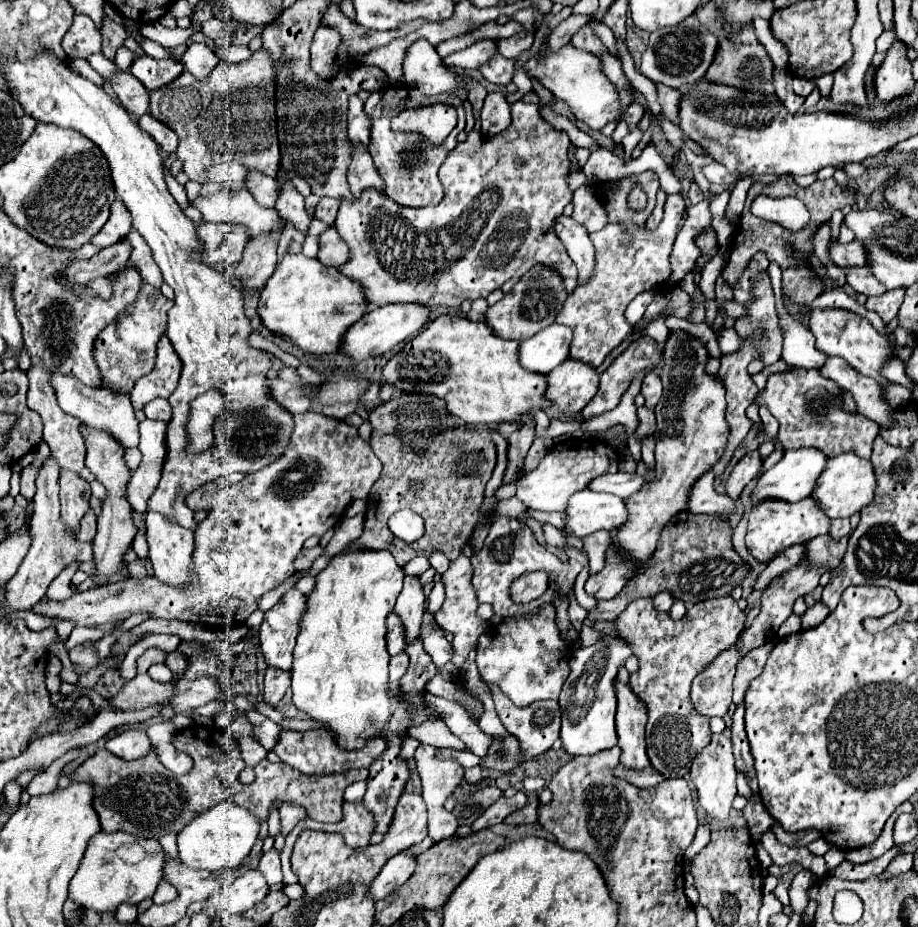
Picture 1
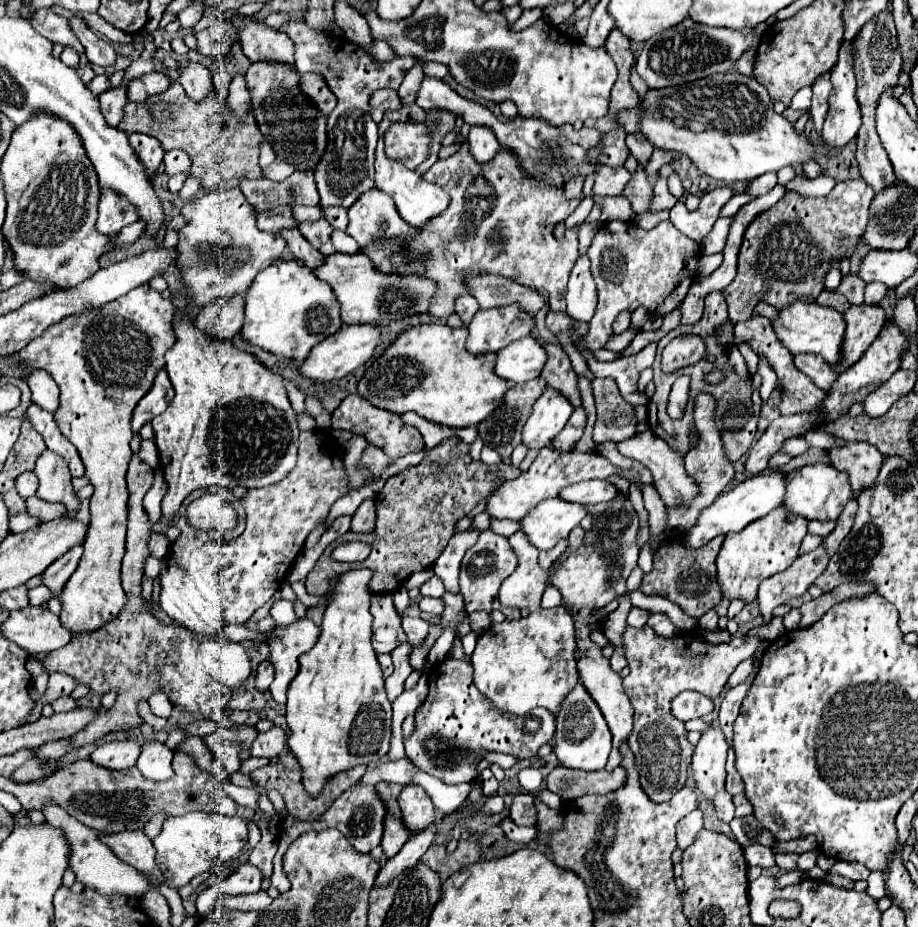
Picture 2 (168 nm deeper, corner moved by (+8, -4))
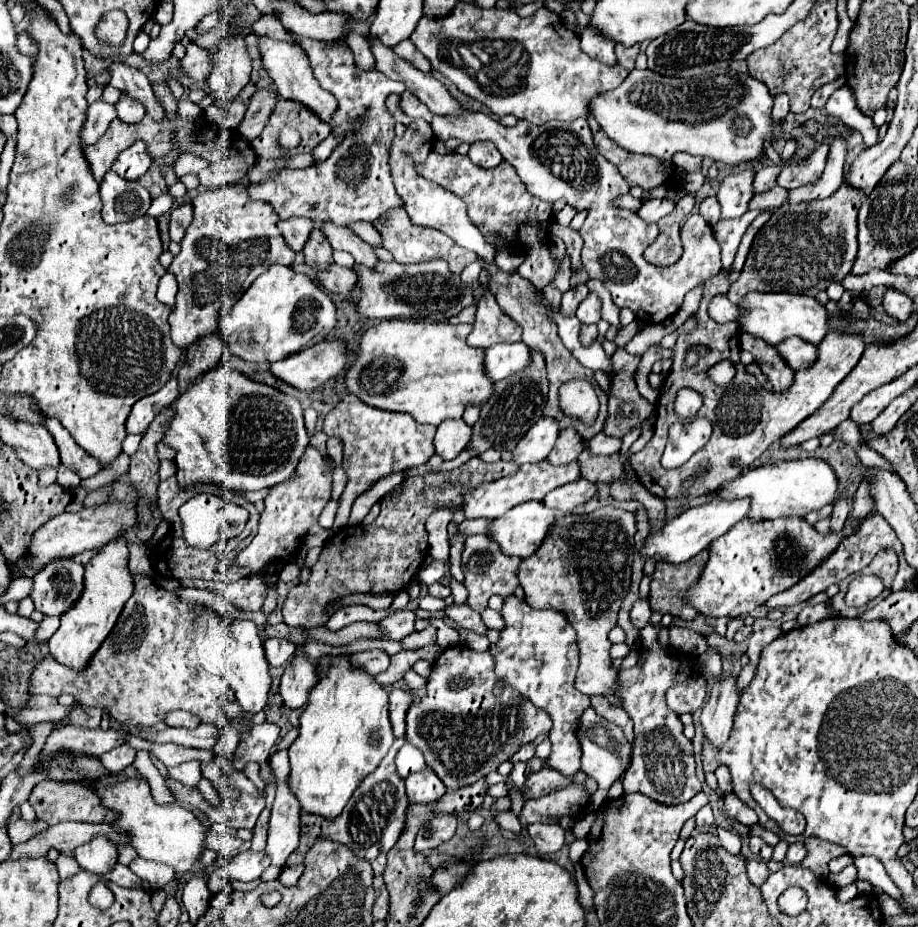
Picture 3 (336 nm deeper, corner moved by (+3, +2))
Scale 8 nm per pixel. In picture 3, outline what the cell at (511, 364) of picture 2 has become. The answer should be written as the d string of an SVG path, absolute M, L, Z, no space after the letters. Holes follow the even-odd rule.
M499 343L491 349L485 349L483 369L491 381L501 381L511 373L519 373L519 369L527 367L529 347L525 343Z

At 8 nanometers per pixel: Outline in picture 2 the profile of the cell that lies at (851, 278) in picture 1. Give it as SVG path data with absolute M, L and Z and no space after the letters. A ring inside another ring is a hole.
M866 283L866 289L864 289L864 303L866 305L874 305L874 303L880 303L886 295L888 287L884 283Z

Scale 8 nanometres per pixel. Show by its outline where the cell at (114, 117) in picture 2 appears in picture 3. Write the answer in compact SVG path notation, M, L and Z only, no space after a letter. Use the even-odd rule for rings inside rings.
M95 101L93 105L89 105L87 109L87 121L83 123L83 129L79 133L79 141L81 145L93 145L105 131L107 125L115 119L115 105L103 103L103 101Z

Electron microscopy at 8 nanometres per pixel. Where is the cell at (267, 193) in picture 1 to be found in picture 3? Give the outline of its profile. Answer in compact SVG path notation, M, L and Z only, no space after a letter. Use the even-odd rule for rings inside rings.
M293 217L291 221L281 221L279 229L281 229L287 245L295 253L301 253L313 231L313 221L307 221L305 217Z

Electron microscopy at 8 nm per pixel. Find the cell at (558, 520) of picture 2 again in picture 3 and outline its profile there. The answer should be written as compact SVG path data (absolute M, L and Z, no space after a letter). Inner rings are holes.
M527 501L525 505L517 505L503 517L493 519L487 527L487 537L493 539L499 545L501 553L509 557L529 557L539 547L539 541L543 541L543 533L547 533L547 525L555 521L555 513L557 513L555 509L547 509L541 501Z

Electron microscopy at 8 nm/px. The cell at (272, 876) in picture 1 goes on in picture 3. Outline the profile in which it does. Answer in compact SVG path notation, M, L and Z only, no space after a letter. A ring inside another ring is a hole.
M267 805L261 815L259 815L259 821L253 829L253 839L251 839L251 849L253 851L263 851L265 849L265 843L267 843L267 827L269 827L269 815L271 815L271 807Z

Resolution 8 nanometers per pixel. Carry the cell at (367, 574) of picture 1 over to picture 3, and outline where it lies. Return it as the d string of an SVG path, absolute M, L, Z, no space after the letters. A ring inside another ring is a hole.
M345 655L323 657L321 667L323 677L311 691L309 703L301 715L301 733L297 741L289 747L291 771L287 777L287 785L297 797L303 813L319 815L323 819L335 819L351 799L353 791L361 785L361 781L377 769L395 737L387 717L387 691L383 689L383 685L375 683L369 673L363 673L361 669L351 669L351 663Z

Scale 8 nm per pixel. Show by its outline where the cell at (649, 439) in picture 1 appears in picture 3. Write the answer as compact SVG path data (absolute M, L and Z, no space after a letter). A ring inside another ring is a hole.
M645 576L642 578L640 584L640 597L635 601L633 609L631 609L631 623L635 629L643 629L649 619L651 619L651 609L649 609L649 587L647 584L650 584L651 576Z

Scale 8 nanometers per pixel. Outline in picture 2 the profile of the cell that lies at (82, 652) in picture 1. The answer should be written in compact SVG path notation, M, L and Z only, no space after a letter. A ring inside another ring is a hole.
M52 673L50 679L48 679L48 691L46 691L46 695L44 695L40 701L36 701L34 715L30 715L30 719L26 719L26 723L28 723L28 721L34 721L34 719L38 719L38 717L42 715L40 711L42 711L42 705L44 705L44 703L52 703L52 701L58 699L60 695L72 693L76 685L78 685L78 681L76 681L72 675L68 675L68 673Z

